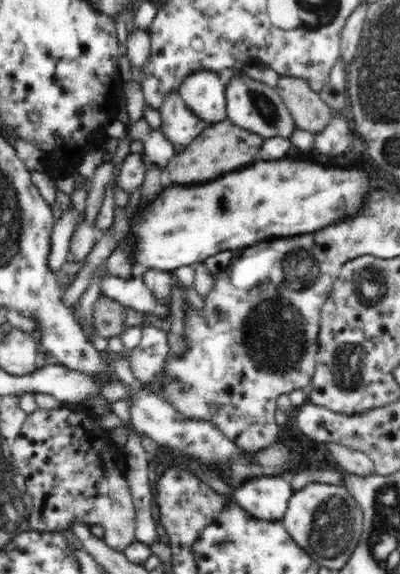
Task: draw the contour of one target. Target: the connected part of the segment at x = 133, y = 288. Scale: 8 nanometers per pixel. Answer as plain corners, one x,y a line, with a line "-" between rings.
138,273
129,279
105,276
101,280
100,294
123,306
131,305
144,315
155,315
162,321
171,317
171,302
165,304
157,300

